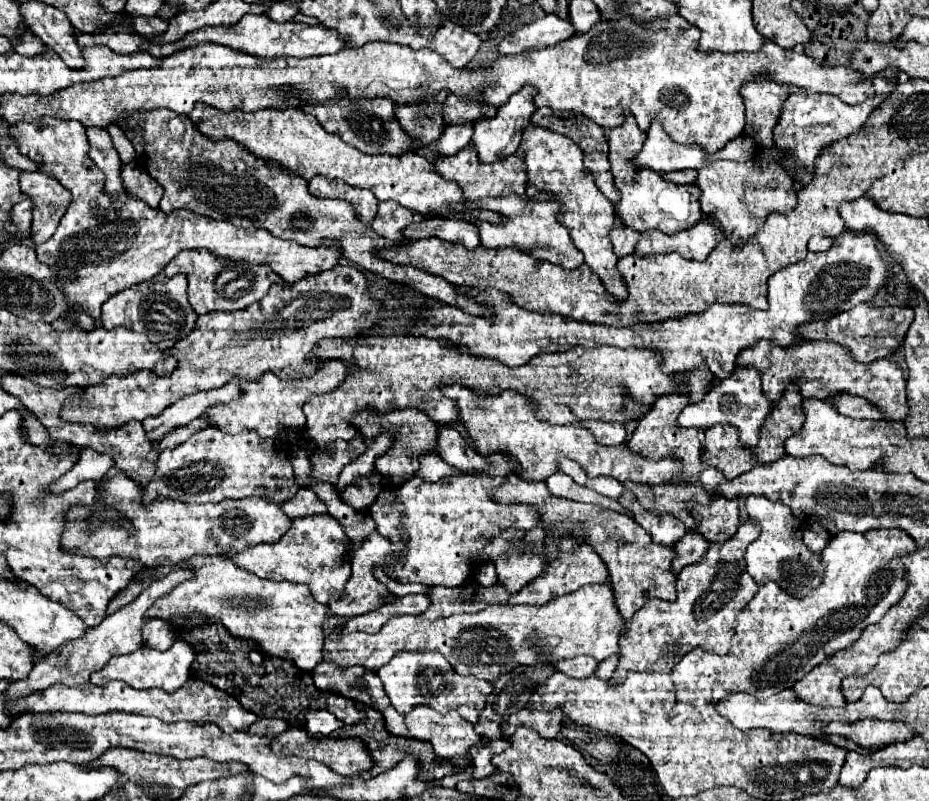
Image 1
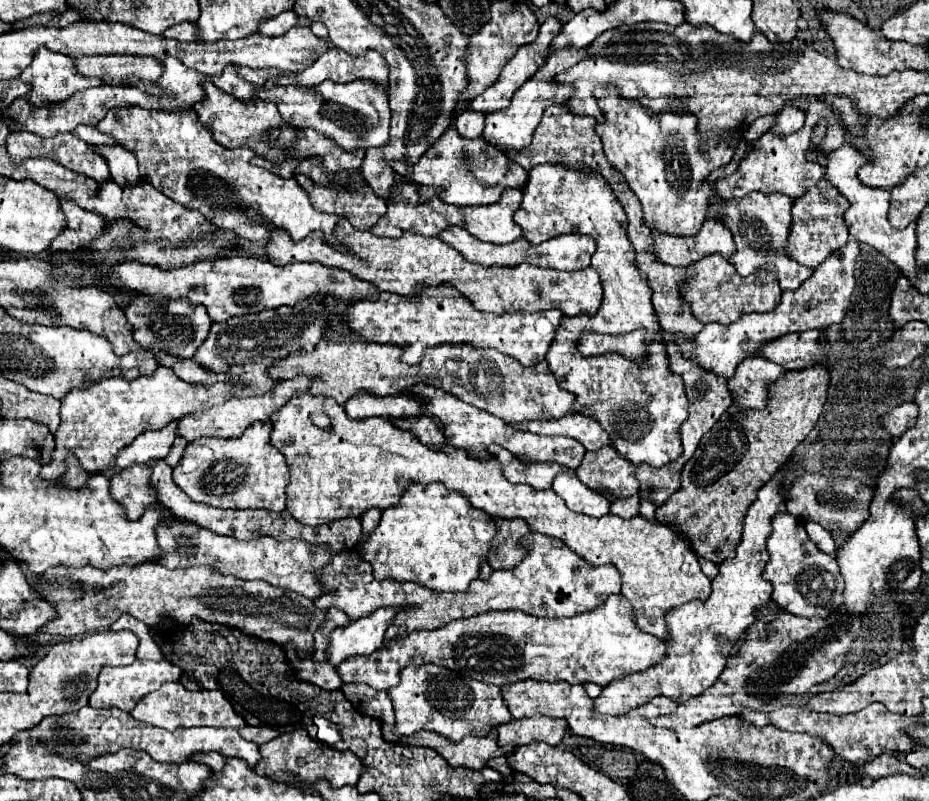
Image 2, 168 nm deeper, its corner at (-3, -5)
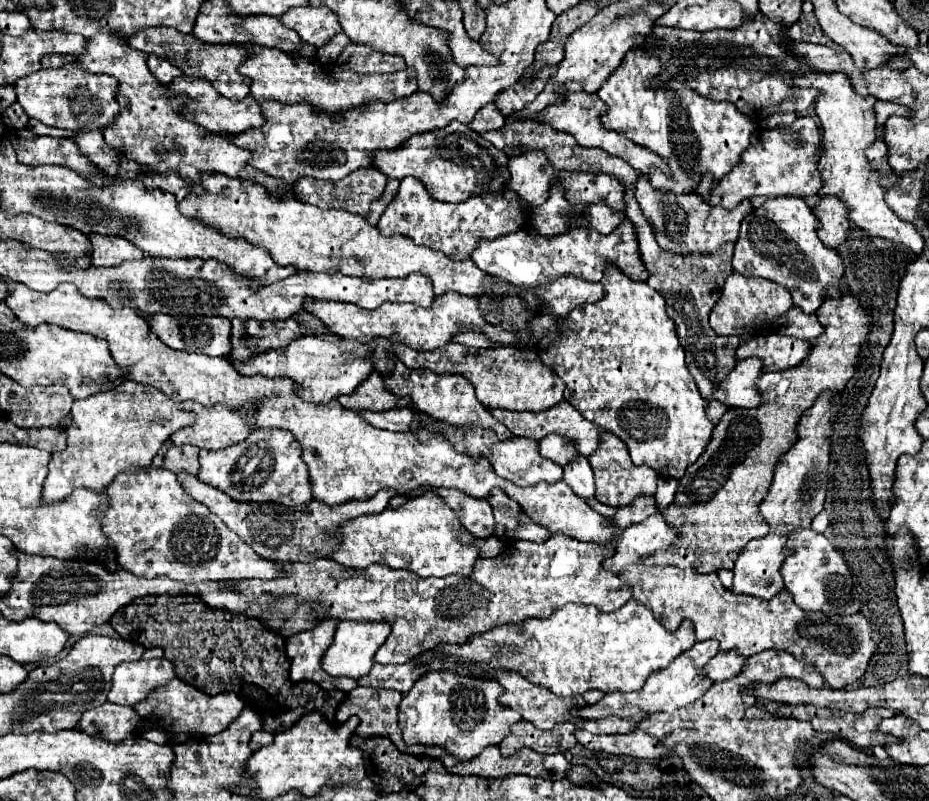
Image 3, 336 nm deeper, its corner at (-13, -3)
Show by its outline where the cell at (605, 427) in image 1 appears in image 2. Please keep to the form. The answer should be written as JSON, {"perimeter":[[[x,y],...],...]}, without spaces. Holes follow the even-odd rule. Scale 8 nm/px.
{"perimeter":[[[568,413],[560,419],[536,419],[536,421],[522,421],[510,423],[514,429],[532,431],[538,435],[564,435],[580,441],[586,451],[598,451],[604,445],[610,445],[610,437],[600,427],[598,421],[584,417],[582,413]]]}

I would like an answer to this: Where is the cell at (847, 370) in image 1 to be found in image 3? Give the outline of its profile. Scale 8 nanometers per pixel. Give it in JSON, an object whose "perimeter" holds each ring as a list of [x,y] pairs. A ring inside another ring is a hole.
{"perimeter":[[[758,357],[742,359],[736,363],[734,371],[716,387],[714,397],[728,407],[758,407],[762,397],[756,389],[756,379],[762,373],[762,361]]]}

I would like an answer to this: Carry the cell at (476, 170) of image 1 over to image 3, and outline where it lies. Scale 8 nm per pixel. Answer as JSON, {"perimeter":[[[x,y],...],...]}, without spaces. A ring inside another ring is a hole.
{"perimeter":[[[452,121],[444,129],[412,135],[394,151],[374,153],[372,165],[386,177],[404,179],[412,175],[426,185],[434,199],[448,203],[460,203],[472,195],[502,193],[508,185],[508,155],[458,121]]]}

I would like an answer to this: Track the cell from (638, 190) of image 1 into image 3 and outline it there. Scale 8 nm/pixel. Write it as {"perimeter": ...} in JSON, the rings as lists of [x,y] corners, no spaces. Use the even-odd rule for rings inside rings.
{"perimeter":[[[630,49],[620,67],[598,89],[598,97],[606,103],[602,123],[606,129],[624,133],[624,137],[654,151],[666,161],[670,175],[664,175],[660,169],[646,173],[652,187],[676,195],[694,193],[704,175],[712,175],[714,181],[720,181],[734,165],[738,165],[756,127],[734,105],[710,101],[686,87],[680,75],[674,81],[652,89],[648,81],[660,71],[662,65],[656,57],[642,53],[642,49]]]}

